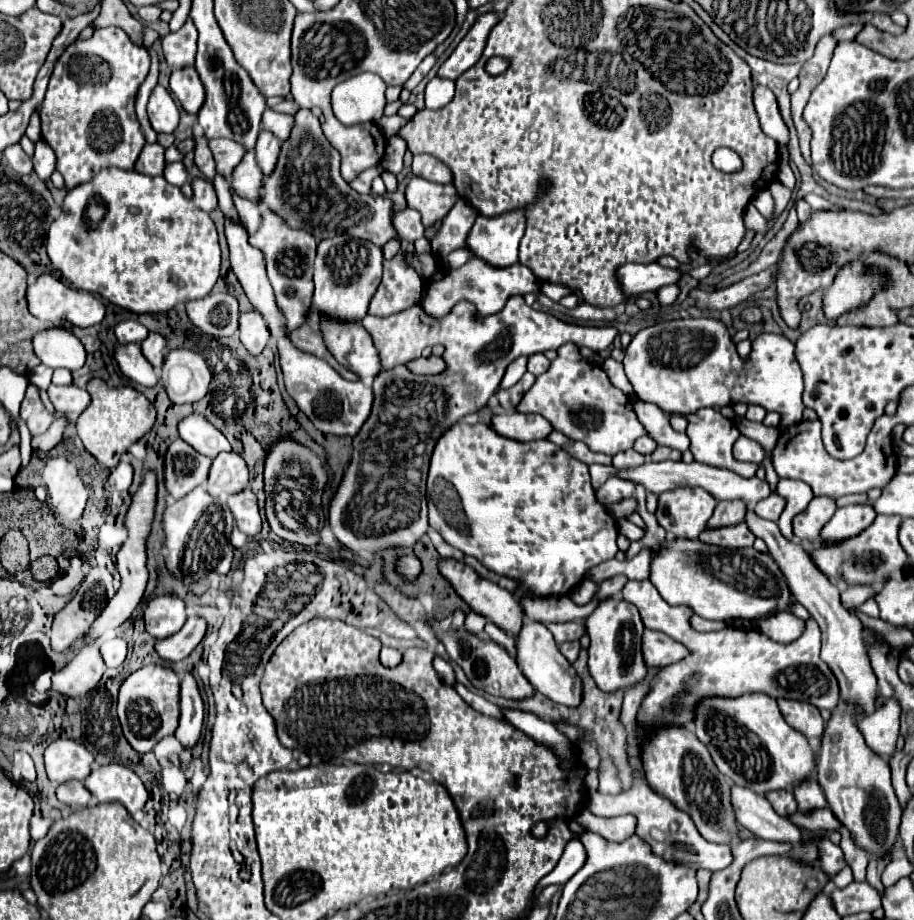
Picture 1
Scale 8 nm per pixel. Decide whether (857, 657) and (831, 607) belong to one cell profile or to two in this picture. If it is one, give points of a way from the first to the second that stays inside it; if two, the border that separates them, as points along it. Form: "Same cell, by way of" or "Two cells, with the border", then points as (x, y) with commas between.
Same cell, by way of (850, 631)

